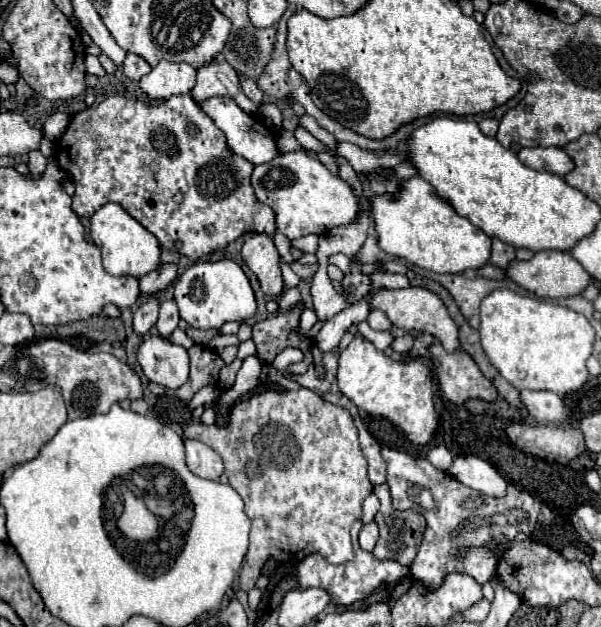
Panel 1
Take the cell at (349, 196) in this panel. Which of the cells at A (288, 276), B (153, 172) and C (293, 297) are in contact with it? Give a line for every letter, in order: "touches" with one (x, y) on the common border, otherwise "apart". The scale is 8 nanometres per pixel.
A: apart
B: touches (260, 201)
C: apart

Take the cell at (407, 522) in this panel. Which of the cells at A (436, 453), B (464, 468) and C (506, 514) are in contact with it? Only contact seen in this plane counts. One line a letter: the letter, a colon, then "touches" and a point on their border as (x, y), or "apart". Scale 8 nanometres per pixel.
A: apart
B: apart
C: touches (408, 509)

